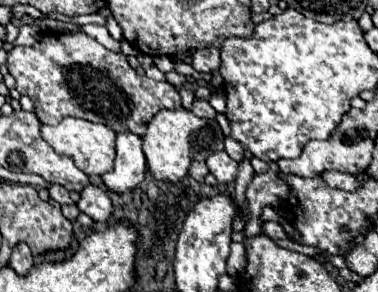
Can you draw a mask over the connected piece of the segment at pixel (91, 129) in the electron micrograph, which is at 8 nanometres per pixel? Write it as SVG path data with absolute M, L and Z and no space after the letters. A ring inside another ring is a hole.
M64 118L62 122L48 126L42 124L40 126L40 136L58 152L64 156L70 156L74 160L74 164L84 172L84 174L106 174L112 170L114 158L116 158L116 150L114 150L114 140L116 140L116 132L110 130L104 124L94 124L82 118Z

